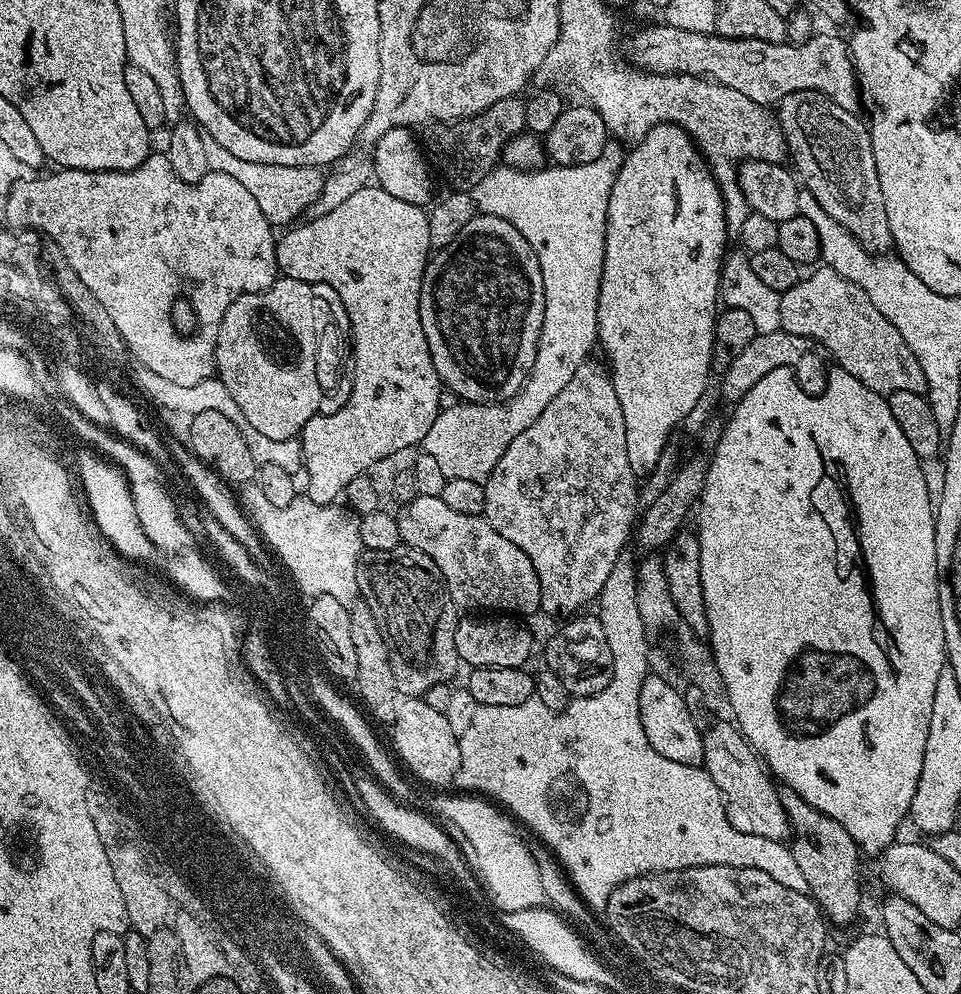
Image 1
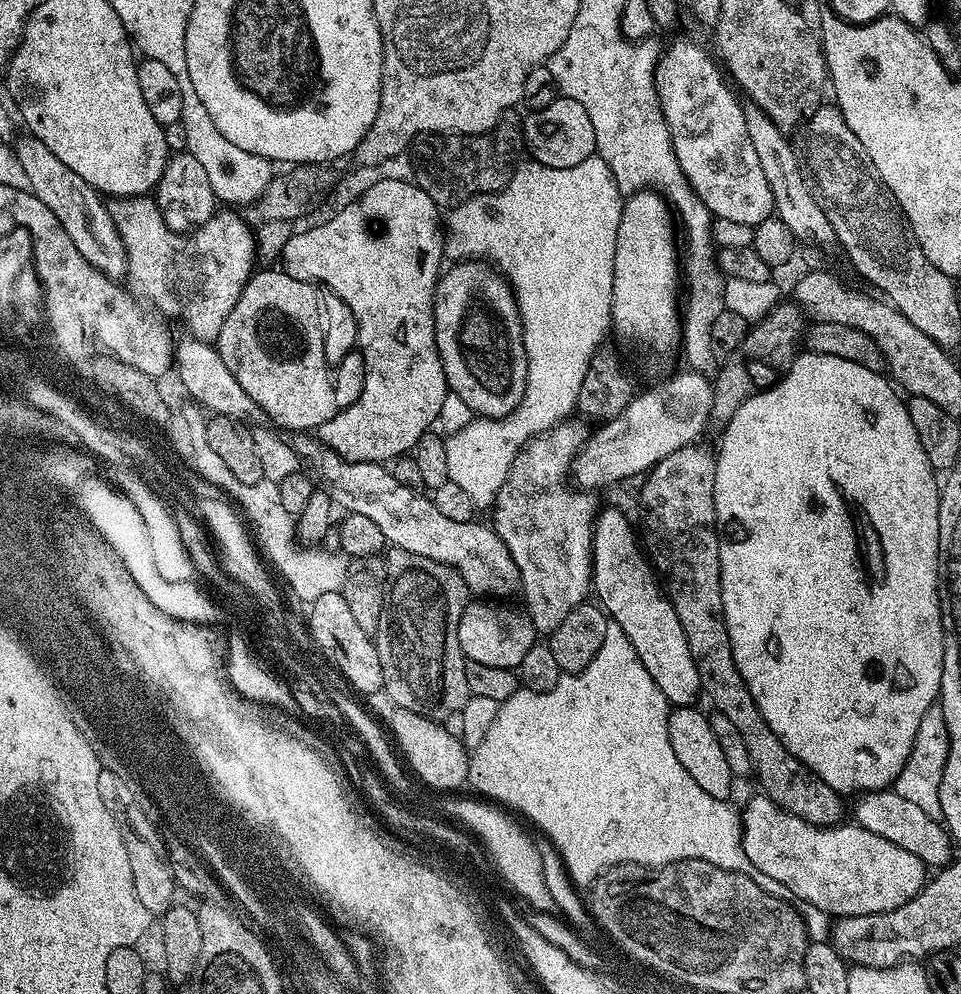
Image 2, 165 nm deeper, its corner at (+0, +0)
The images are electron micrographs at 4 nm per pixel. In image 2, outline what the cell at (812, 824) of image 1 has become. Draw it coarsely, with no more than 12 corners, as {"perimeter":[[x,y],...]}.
{"perimeter":[[713,449],[643,477],[642,547],[701,693],[763,795],[819,828],[846,804],[766,726],[722,616]]}

